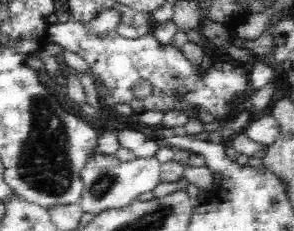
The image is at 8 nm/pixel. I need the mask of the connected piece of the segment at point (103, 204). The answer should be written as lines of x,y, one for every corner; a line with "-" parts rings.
97,147
95,155
85,163
85,167
81,170
83,194
79,201
79,208
82,213
99,215
106,209
119,209
131,205
133,201
138,200
139,195
149,193
161,182
161,165
162,163
157,160
156,156
124,162
116,155
102,154

